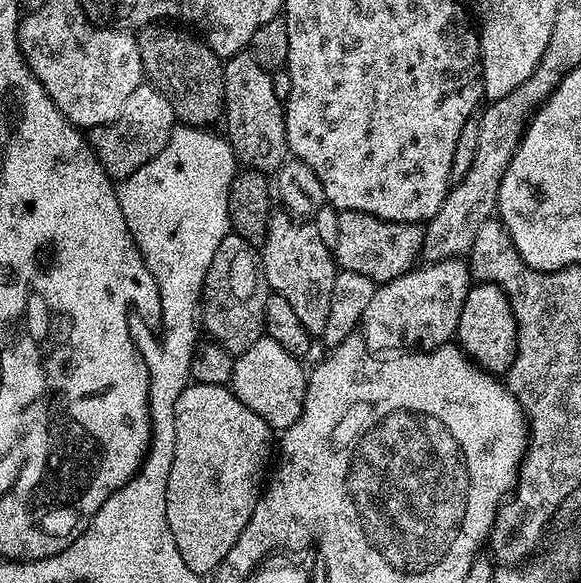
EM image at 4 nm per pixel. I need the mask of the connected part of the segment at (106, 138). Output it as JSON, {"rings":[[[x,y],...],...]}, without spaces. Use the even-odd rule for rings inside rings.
{"rings":[[[144,82],[137,86],[137,90],[133,90],[133,94],[129,94],[129,102],[122,116],[90,129],[89,143],[107,175],[112,181],[118,182],[145,166],[145,162],[157,158],[157,154],[165,150],[176,127],[175,111],[167,95],[159,91],[154,83]]]}

